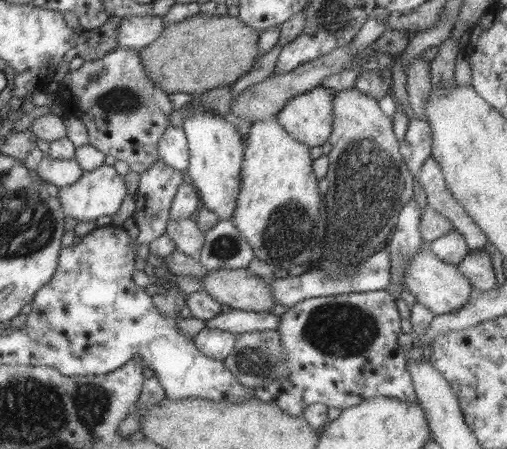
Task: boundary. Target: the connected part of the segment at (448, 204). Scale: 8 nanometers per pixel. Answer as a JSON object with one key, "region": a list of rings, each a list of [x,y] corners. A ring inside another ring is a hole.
{"region":[[[431,156],[420,165],[417,178],[426,195],[426,206],[447,218],[456,232],[463,236],[470,250],[484,248],[487,236],[474,224],[463,206],[456,202],[456,199],[445,187],[440,167]]]}

